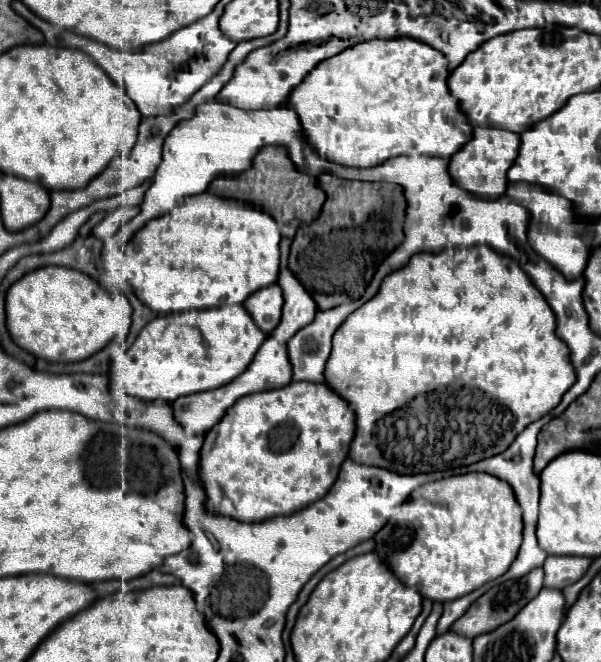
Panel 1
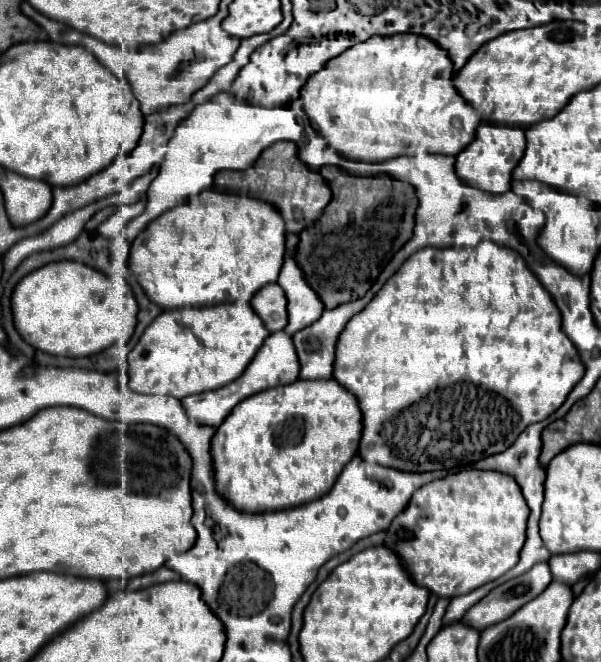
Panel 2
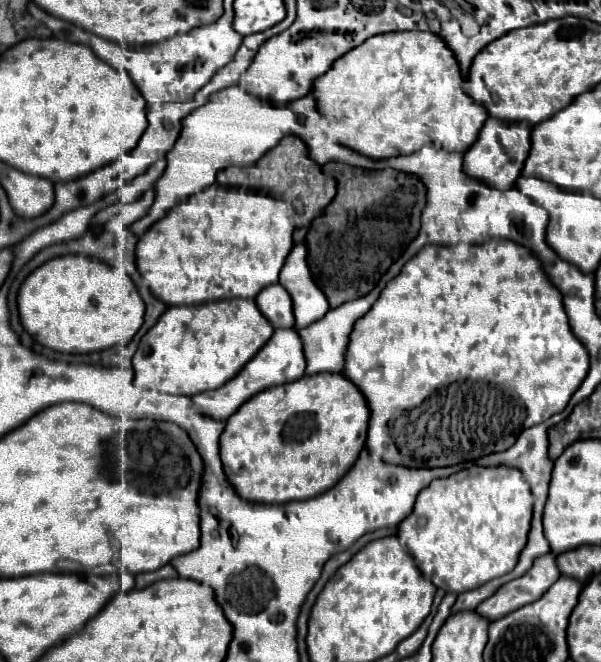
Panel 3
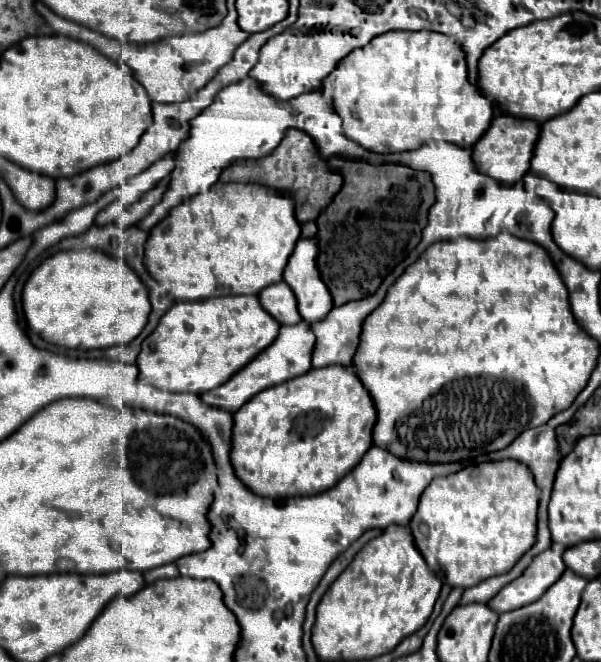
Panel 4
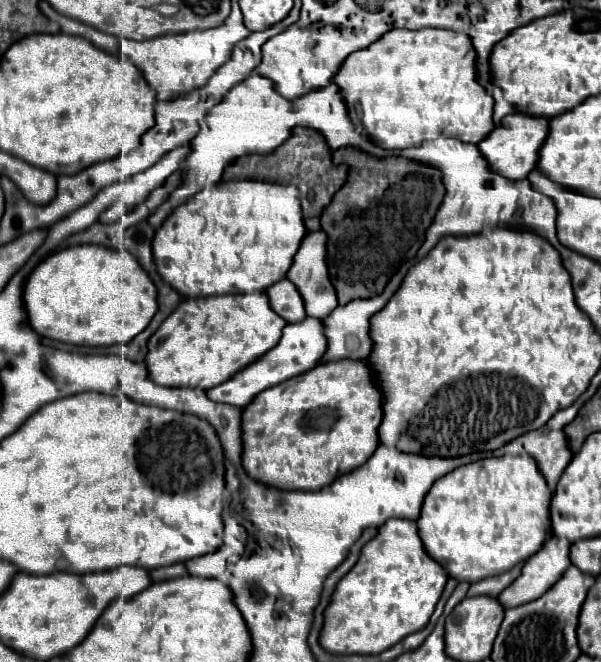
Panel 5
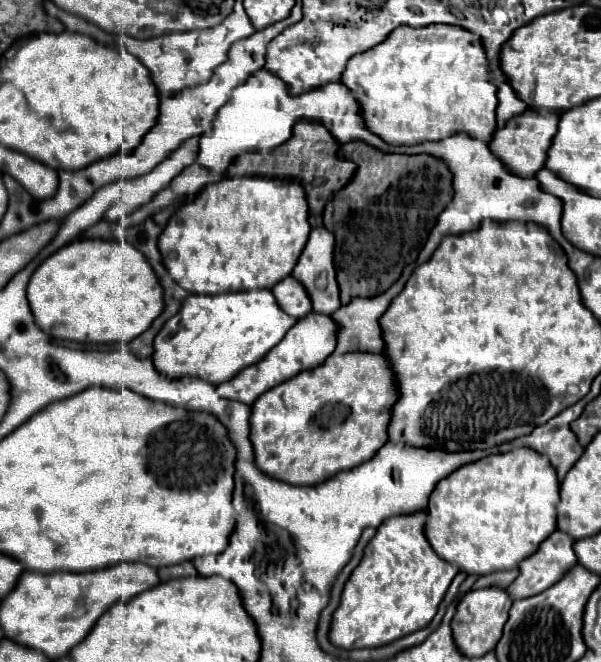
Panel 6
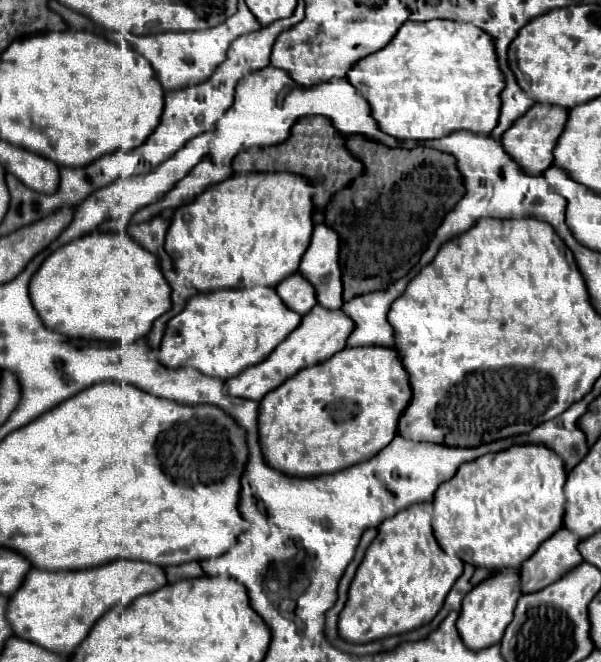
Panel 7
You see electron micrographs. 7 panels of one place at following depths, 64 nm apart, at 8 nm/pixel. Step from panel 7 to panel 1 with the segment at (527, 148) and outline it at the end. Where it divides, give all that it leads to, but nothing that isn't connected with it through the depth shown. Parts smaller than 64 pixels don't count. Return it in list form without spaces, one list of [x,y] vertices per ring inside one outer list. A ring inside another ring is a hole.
[[[474,128],[472,140],[464,144],[448,164],[448,172],[454,184],[460,188],[466,188],[470,194],[476,194],[480,198],[494,200],[506,192],[506,172],[512,166],[520,146],[520,136],[508,130],[494,130],[494,128]]]

